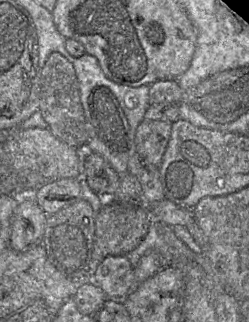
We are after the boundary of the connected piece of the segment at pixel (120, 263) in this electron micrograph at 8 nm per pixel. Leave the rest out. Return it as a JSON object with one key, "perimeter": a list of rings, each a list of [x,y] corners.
{"perimeter":[[[109,255],[98,265],[93,281],[107,298],[124,300],[134,289],[133,269],[125,255]]]}

